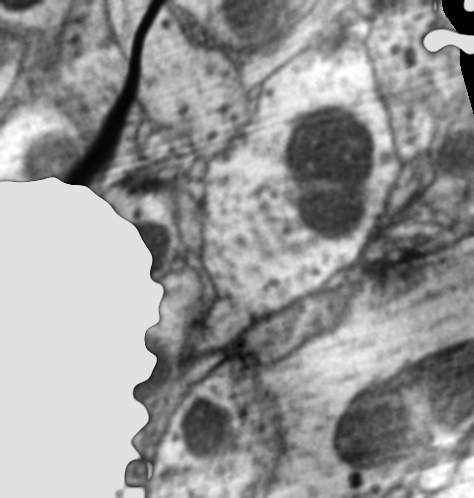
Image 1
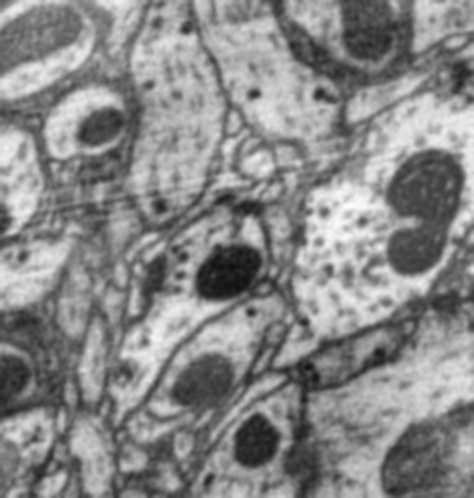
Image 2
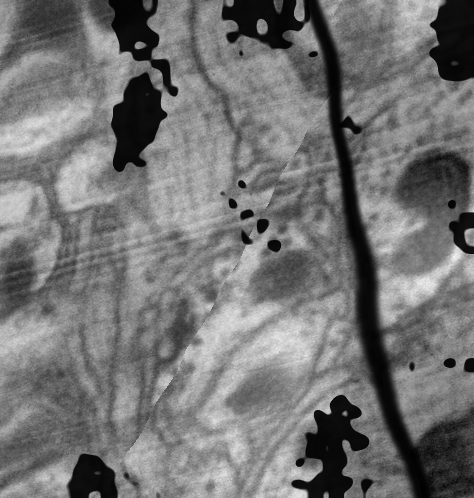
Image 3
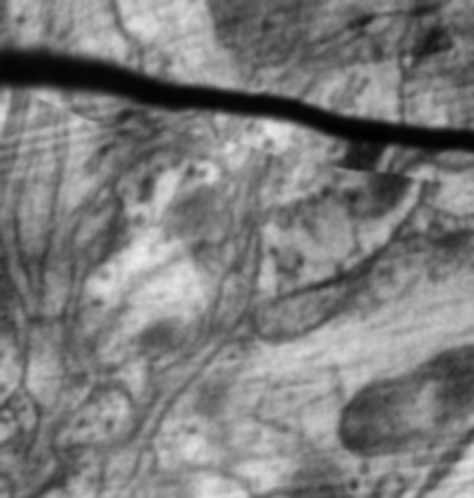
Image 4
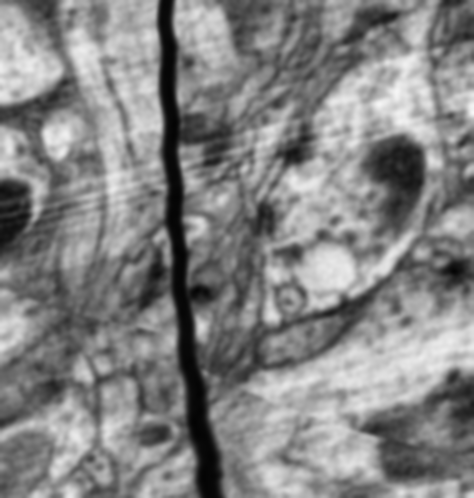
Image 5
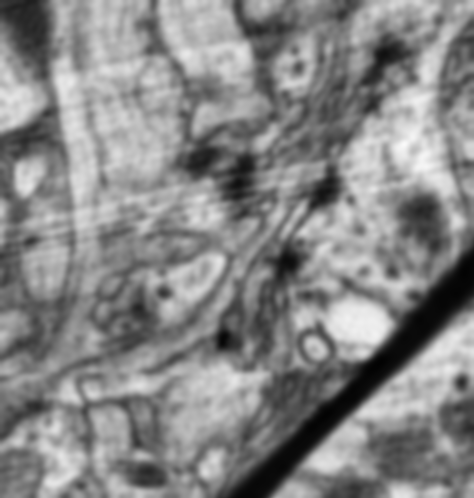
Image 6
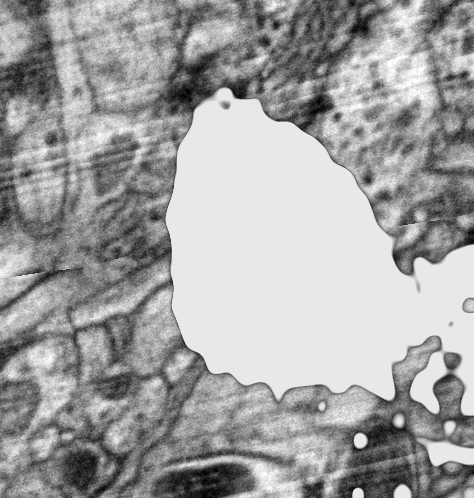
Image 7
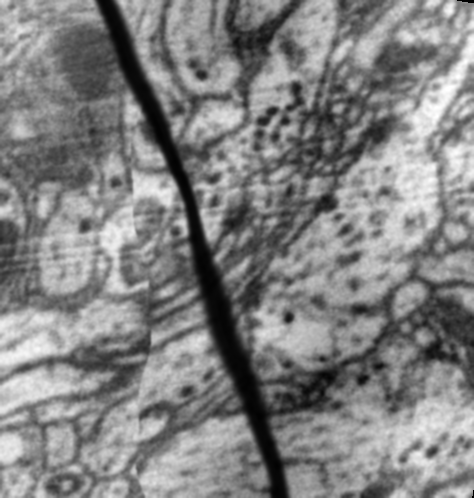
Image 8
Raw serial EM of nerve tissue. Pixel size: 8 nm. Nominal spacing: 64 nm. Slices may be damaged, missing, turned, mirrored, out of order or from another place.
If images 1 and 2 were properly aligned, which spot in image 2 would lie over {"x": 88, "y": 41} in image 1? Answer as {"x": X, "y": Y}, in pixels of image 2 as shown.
{"x": 170, "y": 25}

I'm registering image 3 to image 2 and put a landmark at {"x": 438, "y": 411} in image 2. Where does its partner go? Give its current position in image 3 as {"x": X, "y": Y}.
{"x": 460, "y": 408}

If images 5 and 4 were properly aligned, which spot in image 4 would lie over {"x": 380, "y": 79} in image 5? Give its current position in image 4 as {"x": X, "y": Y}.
{"x": 349, "y": 85}

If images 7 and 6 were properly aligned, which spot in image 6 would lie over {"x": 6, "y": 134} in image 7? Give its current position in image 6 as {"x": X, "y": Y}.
{"x": 12, "y": 200}

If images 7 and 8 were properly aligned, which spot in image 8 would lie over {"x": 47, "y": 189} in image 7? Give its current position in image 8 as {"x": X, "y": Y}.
{"x": 73, "y": 275}

